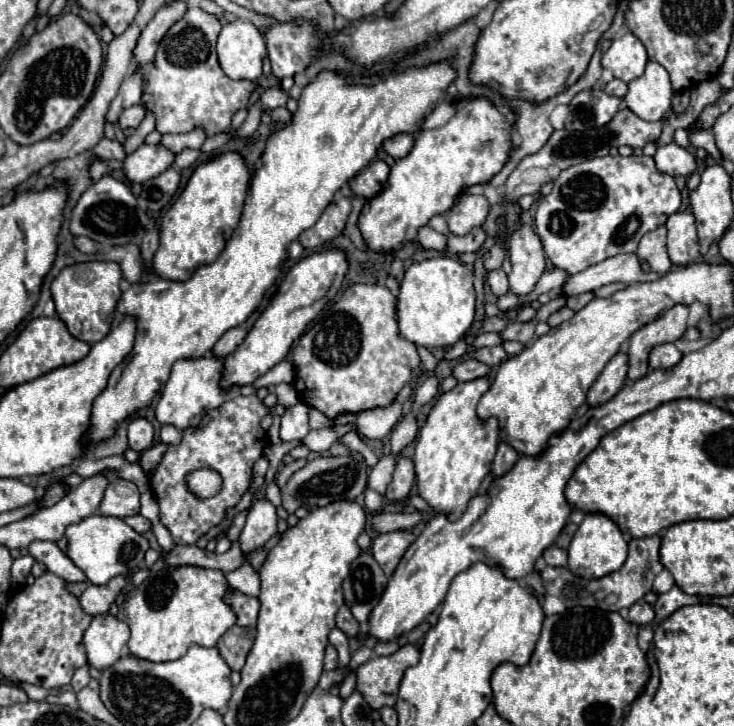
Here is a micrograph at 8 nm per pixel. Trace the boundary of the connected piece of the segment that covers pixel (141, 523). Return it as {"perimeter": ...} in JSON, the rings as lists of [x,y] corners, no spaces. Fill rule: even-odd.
{"perimeter":[[[137,514],[137,516],[129,516],[129,518],[125,518],[125,522],[127,522],[129,526],[133,526],[133,530],[137,530],[139,534],[151,530],[151,522],[149,522],[147,518],[143,518],[141,514]]]}

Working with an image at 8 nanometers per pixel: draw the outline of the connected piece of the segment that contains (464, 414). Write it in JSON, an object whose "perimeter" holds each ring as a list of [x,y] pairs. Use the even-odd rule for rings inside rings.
{"perimeter":[[[477,378],[465,384],[459,382],[453,390],[439,396],[437,404],[427,416],[425,426],[417,436],[413,456],[417,472],[417,492],[435,512],[445,514],[451,522],[461,518],[467,502],[477,494],[477,488],[489,474],[491,462],[497,452],[497,420],[489,418],[483,422],[475,414],[477,402],[487,392],[487,388],[487,378]]]}

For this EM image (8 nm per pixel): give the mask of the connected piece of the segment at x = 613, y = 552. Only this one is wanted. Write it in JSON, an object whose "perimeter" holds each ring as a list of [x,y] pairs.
{"perimeter":[[[587,514],[585,520],[579,524],[577,532],[573,534],[571,538],[571,546],[569,546],[569,570],[575,574],[575,576],[581,576],[581,578],[601,578],[601,576],[607,576],[615,570],[619,570],[627,558],[627,542],[623,540],[623,532],[617,528],[617,524],[613,520],[609,520],[607,516],[603,514]]]}

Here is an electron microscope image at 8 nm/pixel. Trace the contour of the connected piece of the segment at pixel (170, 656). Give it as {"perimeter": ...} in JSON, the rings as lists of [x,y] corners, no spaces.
{"perimeter":[[[195,566],[153,570],[141,586],[127,594],[117,612],[117,618],[131,630],[129,654],[149,662],[169,662],[181,658],[191,644],[213,648],[237,620],[235,612],[223,602],[227,588],[229,584],[221,570]]]}

